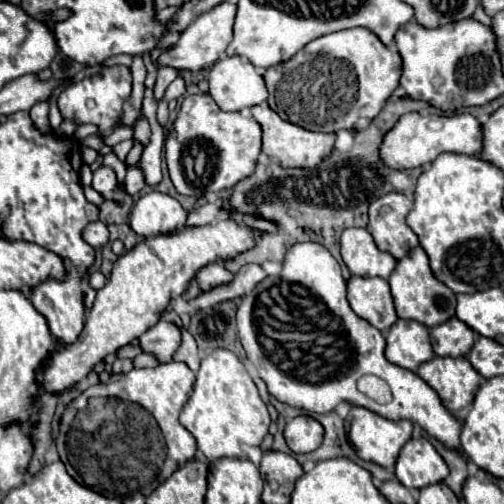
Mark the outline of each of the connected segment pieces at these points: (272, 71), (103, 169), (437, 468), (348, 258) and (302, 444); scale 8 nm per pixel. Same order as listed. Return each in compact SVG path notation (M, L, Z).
M349 28L349 30L333 32L309 42L291 60L271 66L265 72L265 84L269 90L269 106L283 120L291 120L293 124L303 126L313 132L337 132L341 128L365 130L383 108L383 102L387 102L387 98L399 86L401 66L403 62L401 62L399 52L389 50L371 30Z
M99 166L99 170L95 170L93 174L93 182L91 182L93 190L97 190L105 200L111 200L113 198L113 192L115 192L115 186L117 186L117 178L115 178L115 172L107 166Z
M427 438L409 440L397 460L397 480L407 488L423 488L443 482L449 474L445 460Z
M347 228L341 236L341 256L353 276L389 278L397 260L377 248L367 228Z
M297 416L287 422L285 440L293 452L313 452L323 440L323 426L311 416Z

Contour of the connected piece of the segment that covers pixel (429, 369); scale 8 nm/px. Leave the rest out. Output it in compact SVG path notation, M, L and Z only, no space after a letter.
M435 356L433 360L425 362L417 374L441 396L445 408L453 414L473 402L475 392L483 382L483 376L479 376L465 356Z

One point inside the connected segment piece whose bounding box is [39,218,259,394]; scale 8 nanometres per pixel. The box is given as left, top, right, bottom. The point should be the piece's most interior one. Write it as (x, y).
(144, 282)

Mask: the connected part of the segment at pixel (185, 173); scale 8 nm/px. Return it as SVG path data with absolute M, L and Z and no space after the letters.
M195 94L183 100L175 118L175 128L165 140L165 158L175 190L195 198L231 190L237 182L255 172L259 154L259 122L241 112L223 112L209 94Z

